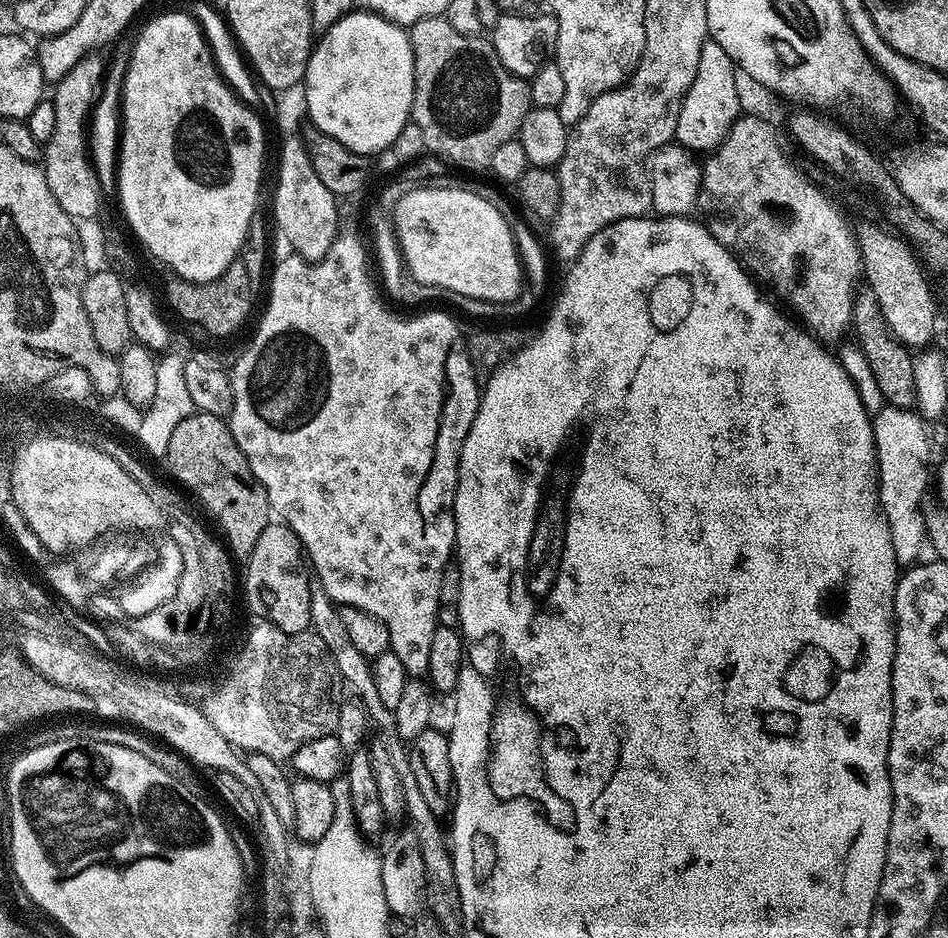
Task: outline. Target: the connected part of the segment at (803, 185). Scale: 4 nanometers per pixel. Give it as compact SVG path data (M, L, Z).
M744 114L735 120L732 128L725 134L724 141L717 146L715 151L707 158L709 158L709 160L706 162L703 161L702 164L703 176L700 182L698 208L699 211L704 211L702 220L708 232L723 248L731 252L732 255L739 260L740 265L744 267L745 272L752 277L753 281L759 282L765 289L767 289L766 287L772 288L773 294L771 293L771 295L775 297L777 301L785 300L785 302L796 311L797 317L795 316L795 319L799 321L807 331L811 332L821 344L832 346L831 344L837 343L836 345L839 345L841 341L845 339L843 336L846 334L849 335L852 327L852 308L856 304L858 295L856 283L859 282L860 284L862 280L861 245L858 243L858 240L848 240L848 230L850 228L844 228L844 224L840 224L840 216L836 216L836 212L828 212L828 204L824 204L824 197L826 197L828 192L825 191L823 187L819 188L819 186L788 157L787 150L780 145L779 134L776 133L766 121L759 120L756 116L746 116L746 114Z

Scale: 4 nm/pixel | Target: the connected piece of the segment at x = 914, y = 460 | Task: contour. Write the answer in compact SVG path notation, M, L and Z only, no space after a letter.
M886 406L872 416L880 508L890 526L890 542L894 542L894 558L900 566L915 565L921 559L920 551L926 548L922 505L928 488L928 455L932 452L927 427L919 411L909 408Z

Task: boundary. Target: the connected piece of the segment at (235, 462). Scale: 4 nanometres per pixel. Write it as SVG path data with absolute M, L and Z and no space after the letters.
M193 411L192 415L187 416L174 429L174 434L170 434L168 443L168 455L166 457L168 468L172 471L172 476L180 484L185 484L194 495L200 499L200 504L220 523L220 528L224 531L222 535L223 543L227 550L237 561L246 562L254 550L254 542L258 542L262 530L270 522L270 509L266 490L258 478L250 470L238 442L234 442L232 431L229 430L227 423L221 417L214 414Z

